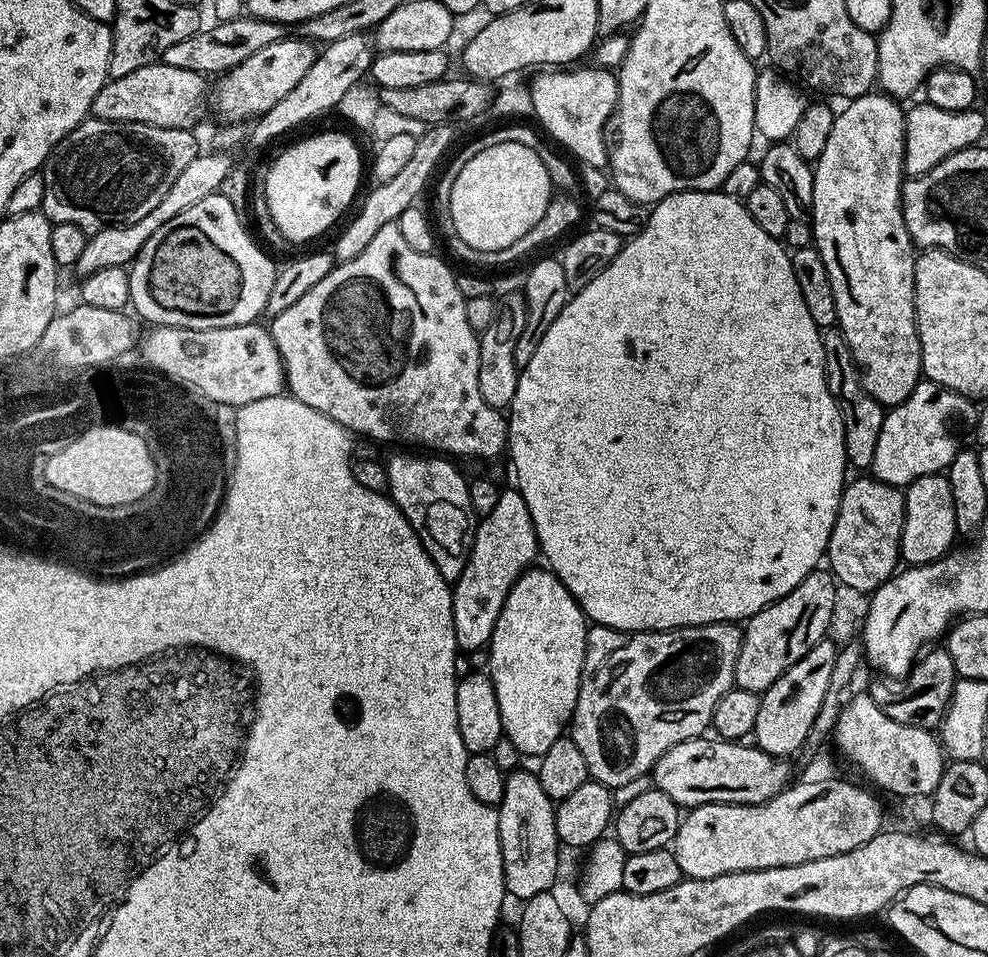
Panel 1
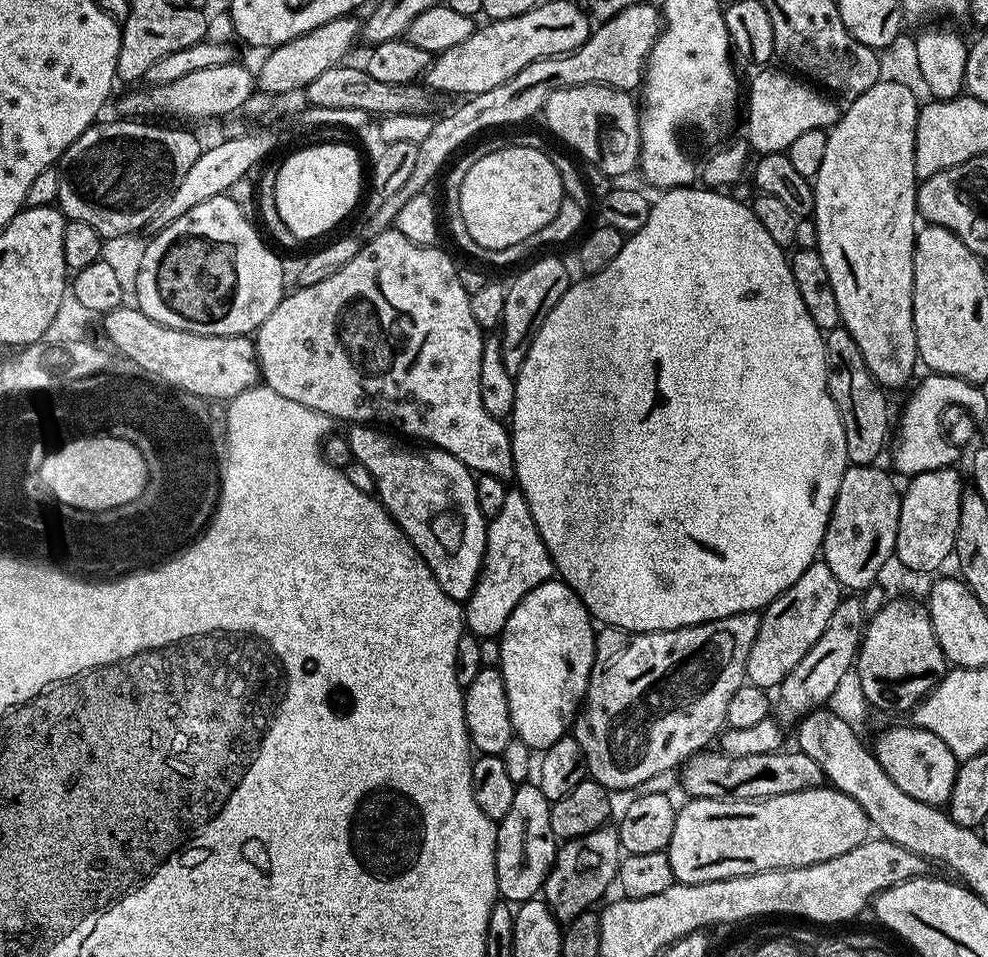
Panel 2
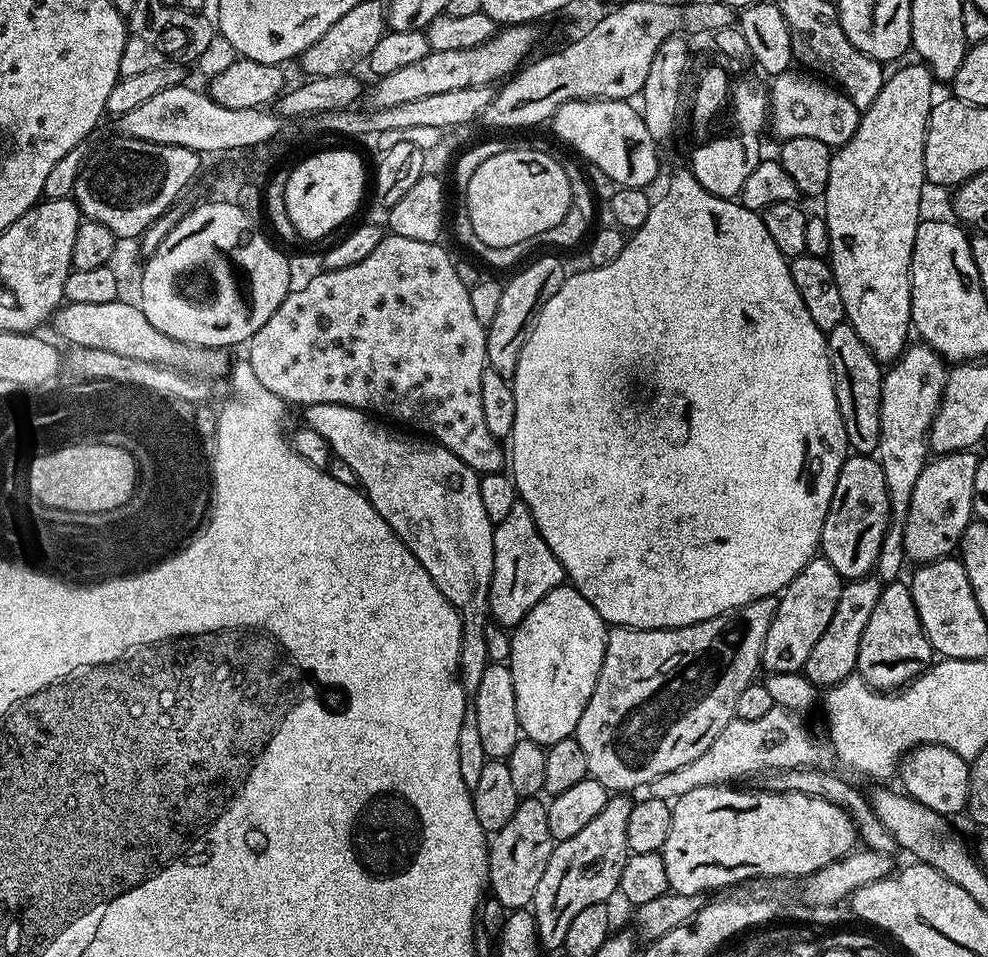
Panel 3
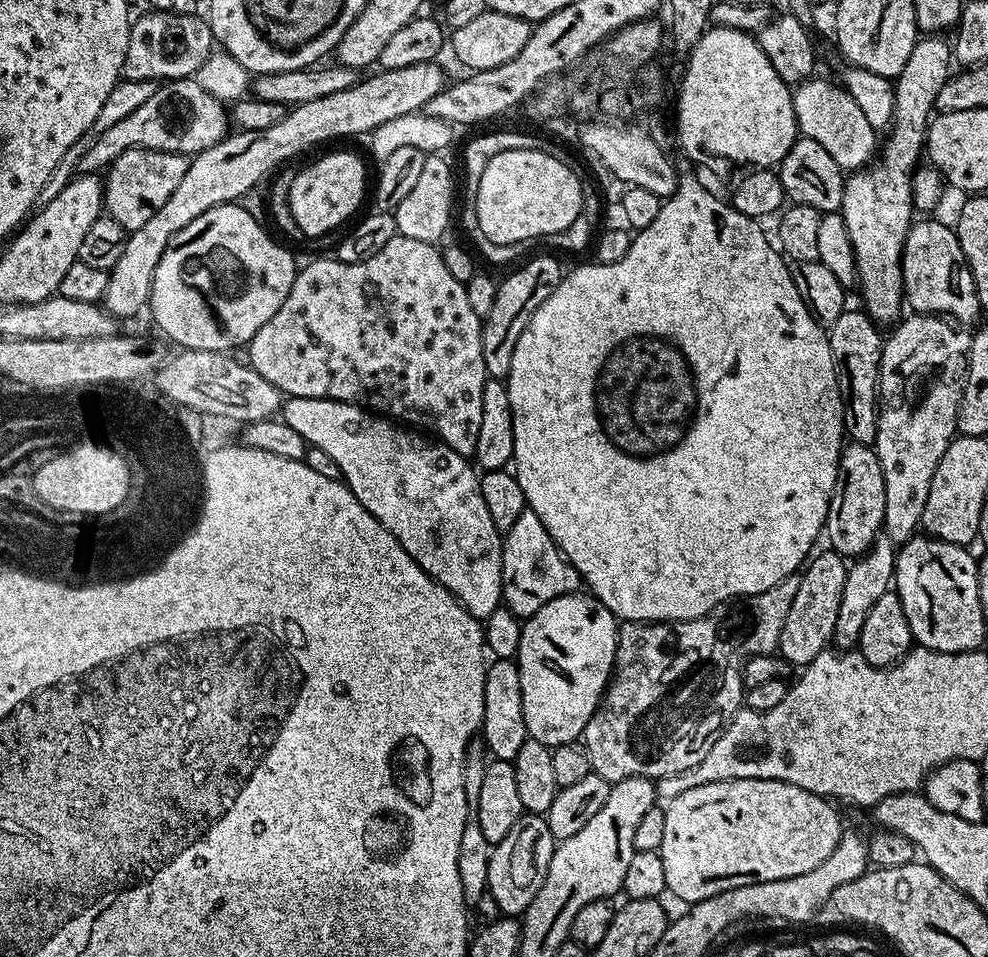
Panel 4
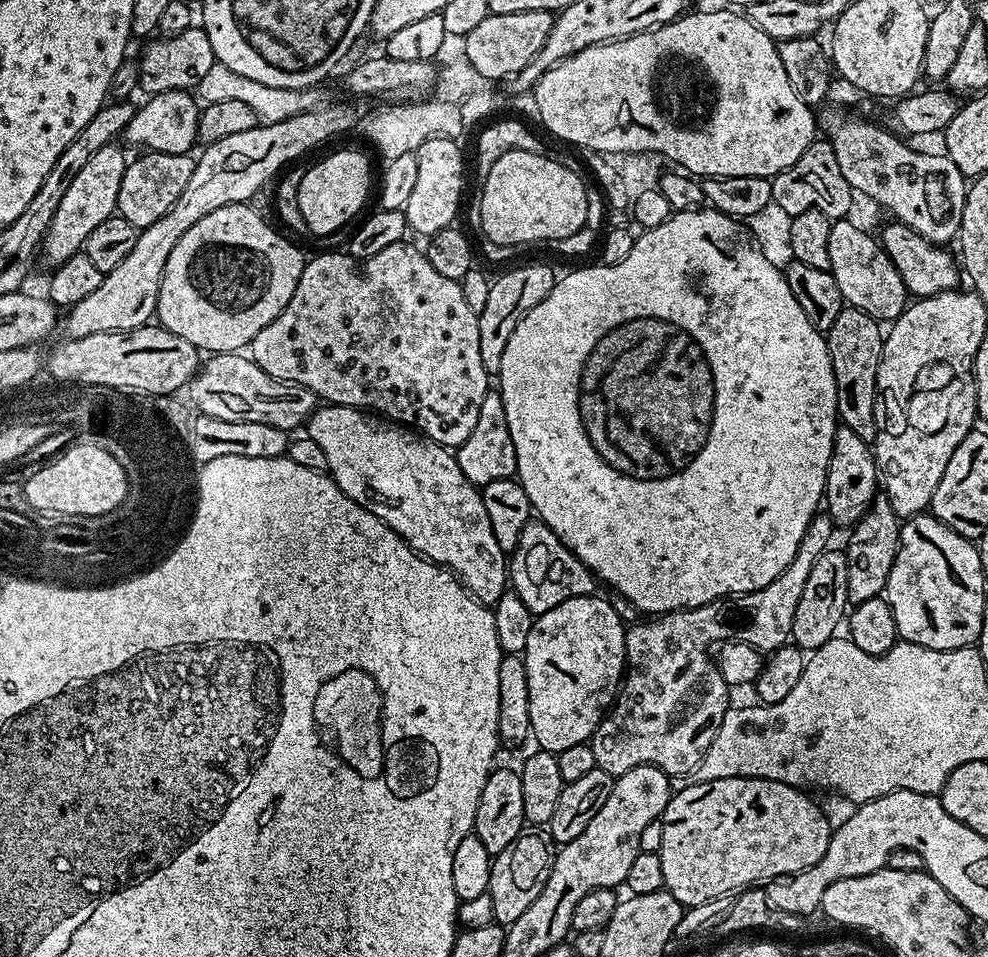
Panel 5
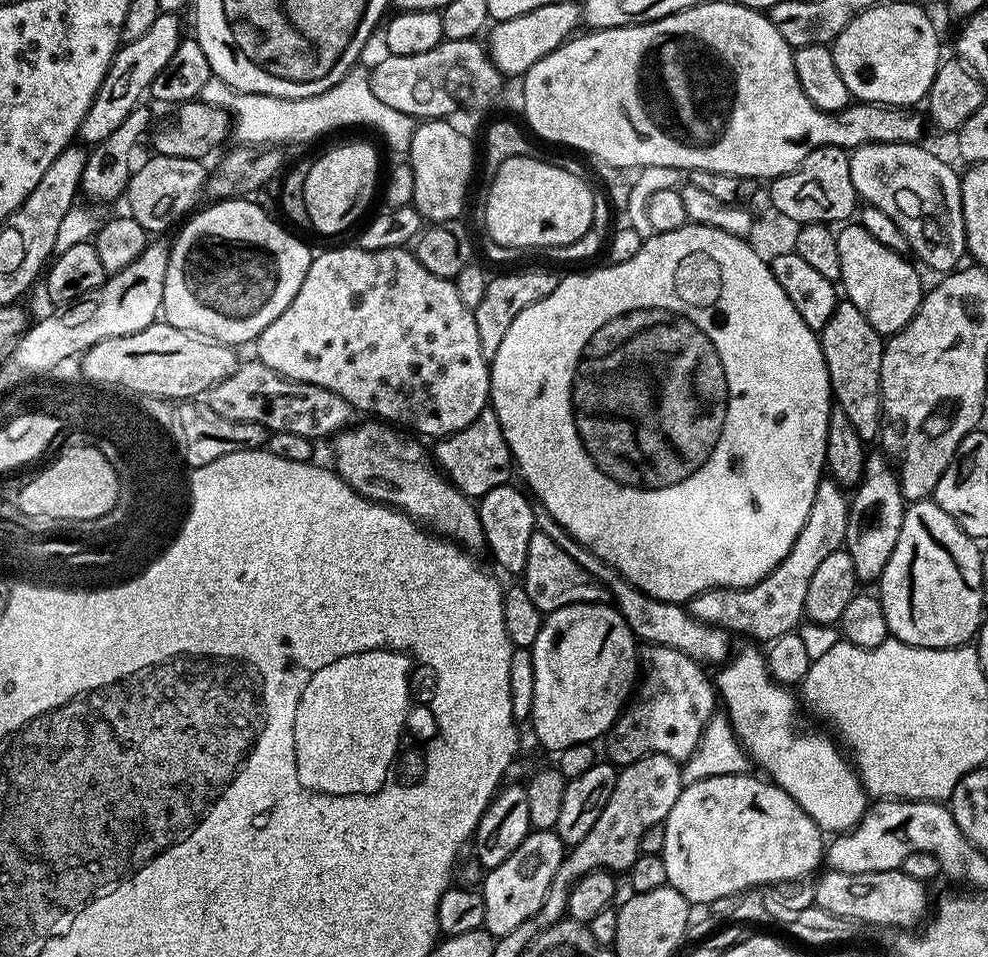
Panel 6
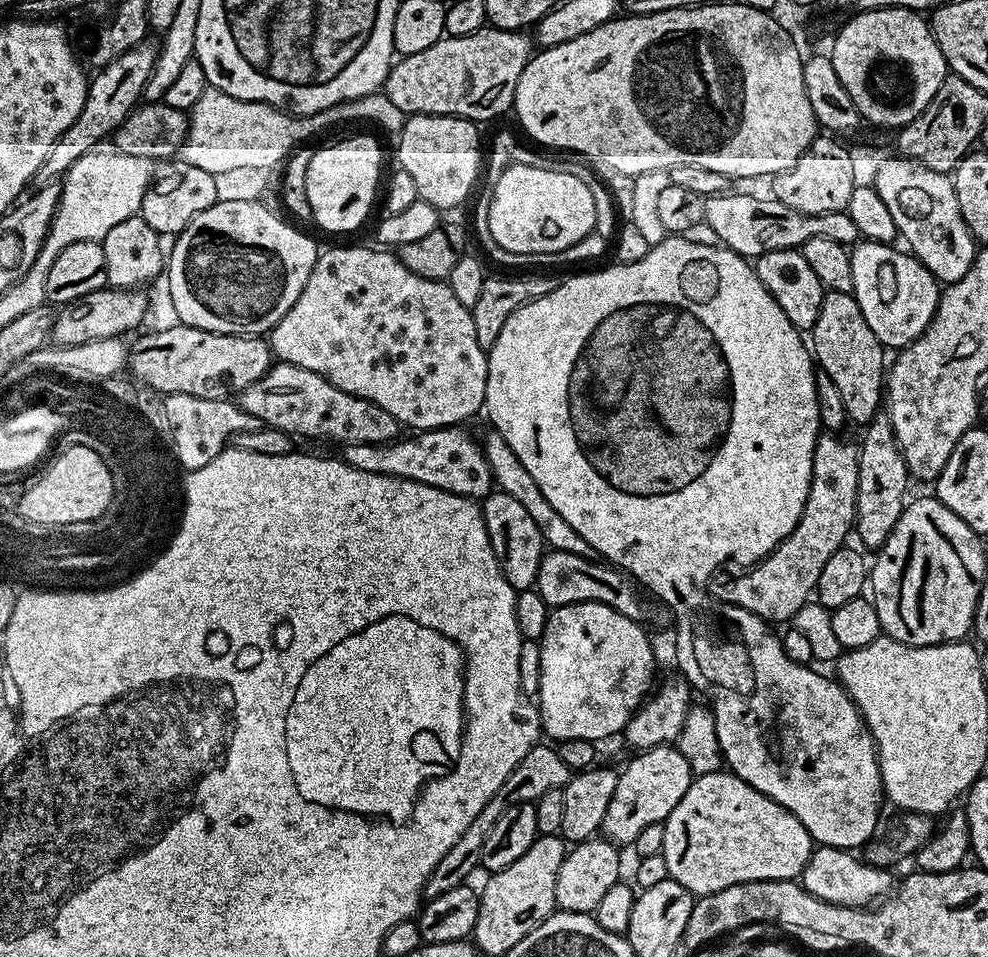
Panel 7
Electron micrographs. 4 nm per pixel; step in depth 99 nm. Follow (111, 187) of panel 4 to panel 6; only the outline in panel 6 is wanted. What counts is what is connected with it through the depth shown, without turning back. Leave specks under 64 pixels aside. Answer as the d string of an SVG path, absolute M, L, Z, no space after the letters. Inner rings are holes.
M155 154L149 157L149 160L141 168L137 167L128 178L126 212L136 219L138 226L142 226L145 232L155 234L164 232L167 228L175 229L197 207L196 199L199 198L200 191L203 193L206 188L206 168L204 172L205 165L194 158Z

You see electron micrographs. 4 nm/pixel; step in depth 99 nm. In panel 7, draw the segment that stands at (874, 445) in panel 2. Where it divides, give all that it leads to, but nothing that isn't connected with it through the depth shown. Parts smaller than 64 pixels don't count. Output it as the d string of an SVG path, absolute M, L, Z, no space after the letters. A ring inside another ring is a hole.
M825 291L822 310L818 310L818 322L810 330L810 348L814 353L819 371L825 372L834 381L842 406L854 425L866 426L881 415L882 401L886 396L886 349L870 330L856 297L851 292Z

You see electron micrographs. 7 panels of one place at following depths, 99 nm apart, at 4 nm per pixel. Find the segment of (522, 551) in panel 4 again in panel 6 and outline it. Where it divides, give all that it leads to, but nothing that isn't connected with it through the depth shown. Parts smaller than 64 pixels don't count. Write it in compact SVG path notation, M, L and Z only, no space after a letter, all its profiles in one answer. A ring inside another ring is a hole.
M537 530L530 538L530 551L526 554L526 566L522 573L522 585L526 594L543 614L571 604L594 604L605 599L604 587L594 579L558 542L554 542L545 532Z

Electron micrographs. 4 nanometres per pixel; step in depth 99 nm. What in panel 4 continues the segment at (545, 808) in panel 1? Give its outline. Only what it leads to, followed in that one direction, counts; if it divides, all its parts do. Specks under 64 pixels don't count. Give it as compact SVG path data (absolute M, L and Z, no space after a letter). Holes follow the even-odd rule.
M525 814L518 822L514 822L510 834L506 834L506 838L502 838L502 842L491 849L486 892L494 898L494 902L498 902L503 915L519 917L530 906L530 902L534 902L538 890L542 890L542 882L546 882L546 870L556 852L557 843L543 815Z

